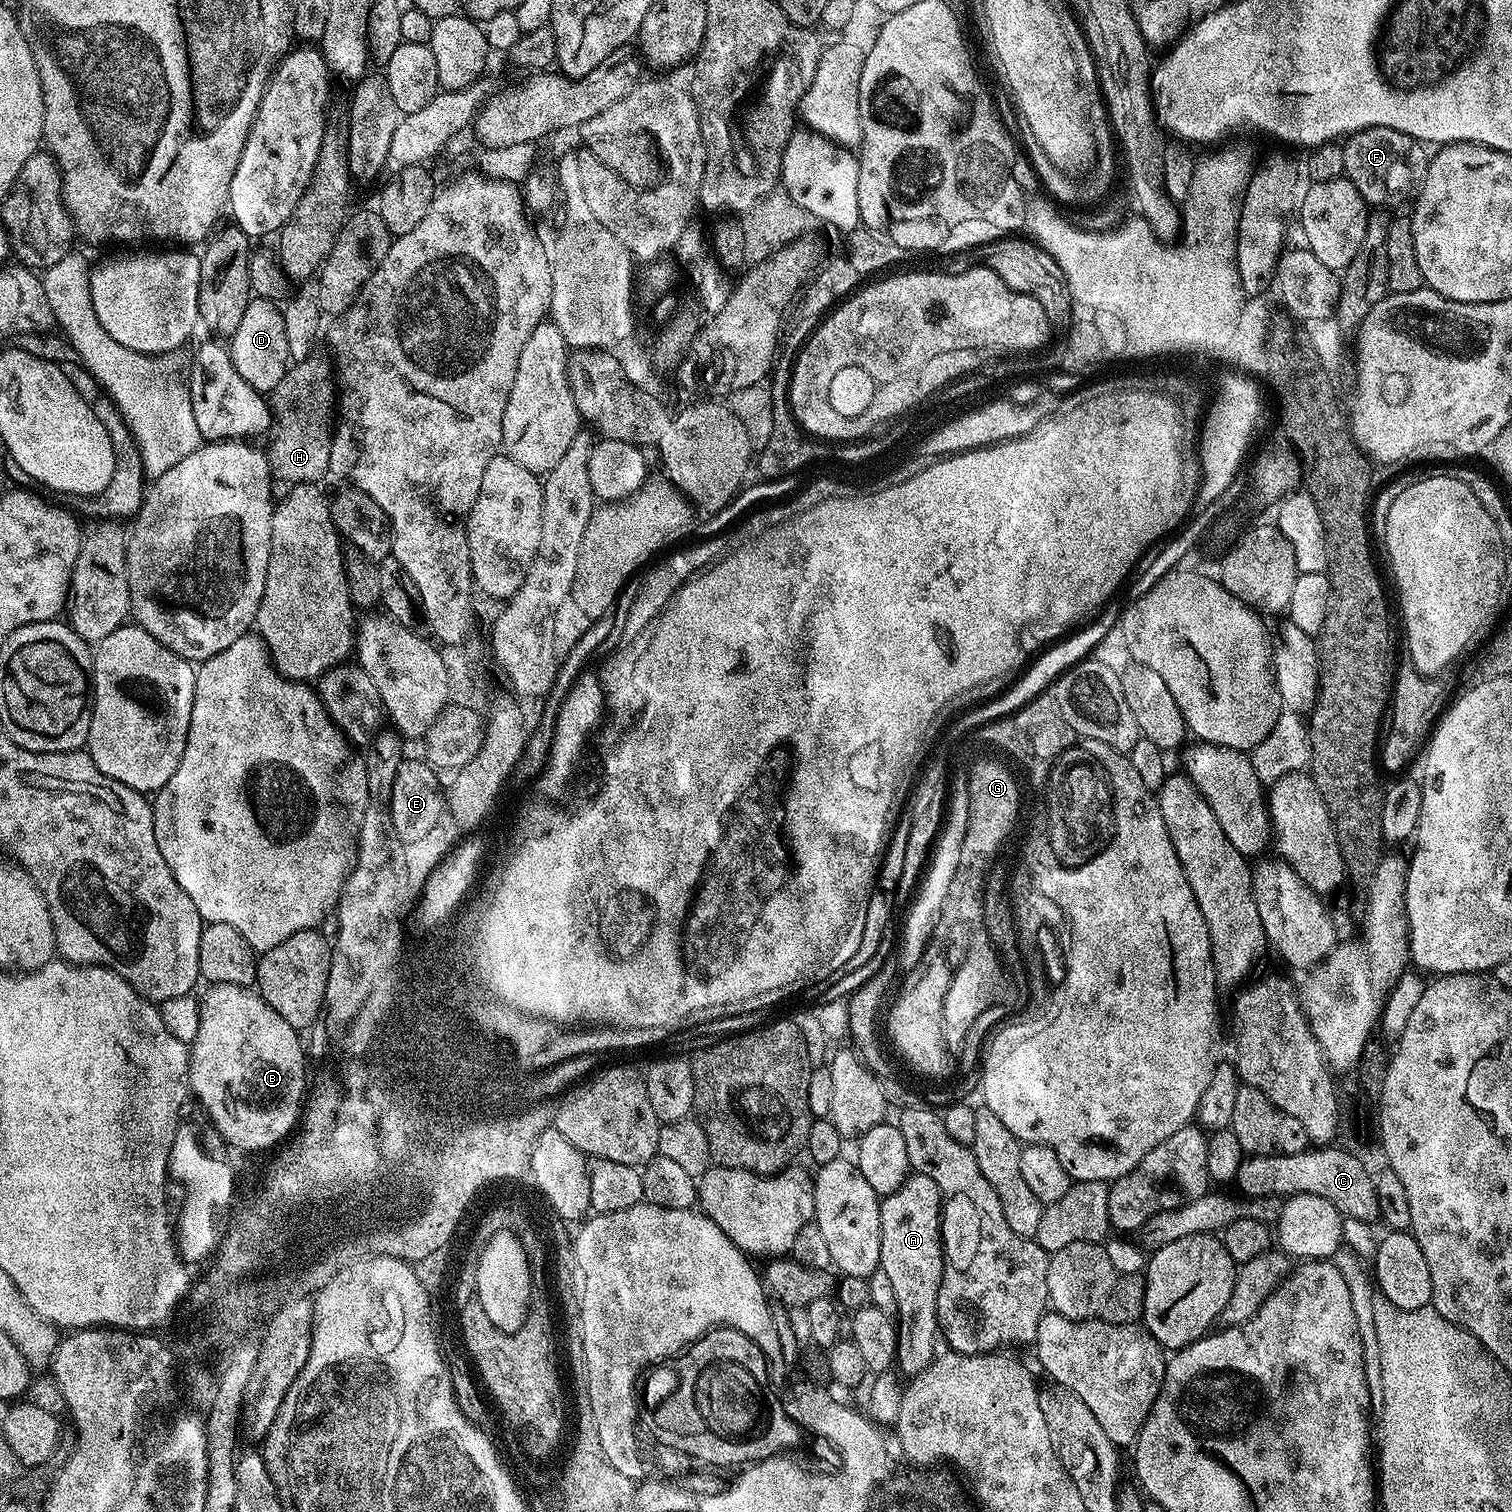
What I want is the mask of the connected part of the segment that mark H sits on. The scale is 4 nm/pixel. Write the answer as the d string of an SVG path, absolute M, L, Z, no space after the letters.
M309 354L305 360L297 360L289 367L288 372L274 386L270 394L270 407L272 409L272 426L266 433L268 448L269 473L277 481L285 480L285 485L315 484L323 481L323 476L329 475L330 450L332 449L332 434L334 431L334 409L338 404L338 385L334 379L334 364L327 355L316 356Z

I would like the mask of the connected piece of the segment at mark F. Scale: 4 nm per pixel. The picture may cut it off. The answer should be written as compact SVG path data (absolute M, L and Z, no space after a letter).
M1363 128L1360 132L1353 132L1343 141L1342 147L1344 176L1356 187L1358 194L1362 194L1362 198L1370 206L1387 205L1391 202L1390 200L1396 200L1399 196L1406 195L1408 191L1411 193L1424 179L1430 159L1429 149L1421 141L1389 128Z

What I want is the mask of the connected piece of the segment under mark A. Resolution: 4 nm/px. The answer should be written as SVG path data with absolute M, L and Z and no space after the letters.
M909 1175L905 1184L903 1184L897 1192L883 1197L880 1202L880 1266L879 1269L886 1272L887 1277L891 1279L891 1285L895 1293L895 1301L898 1302L898 1324L902 1339L897 1345L898 1366L907 1374L907 1377L917 1376L923 1368L926 1367L931 1360L937 1355L936 1340L938 1344L938 1325L936 1323L936 1303L938 1302L938 1286L942 1282L942 1274L944 1273L944 1245L940 1238L940 1218L942 1215L942 1201L940 1191L938 1190L938 1182L934 1182L934 1178L926 1178L925 1176Z

